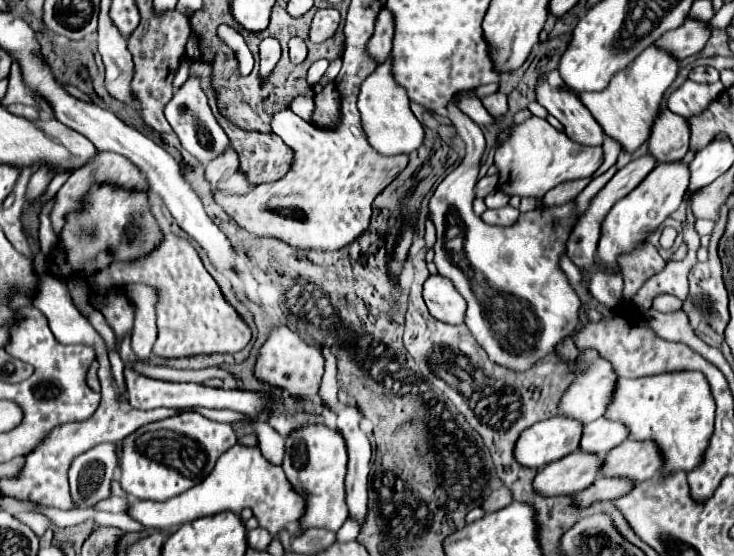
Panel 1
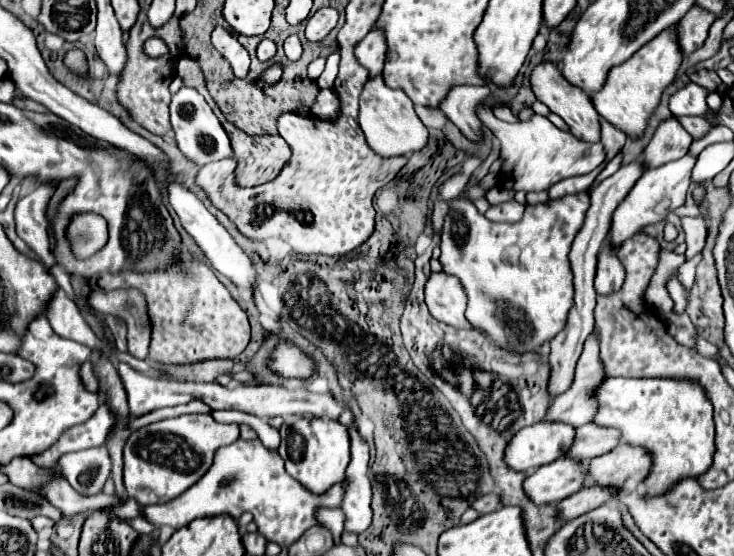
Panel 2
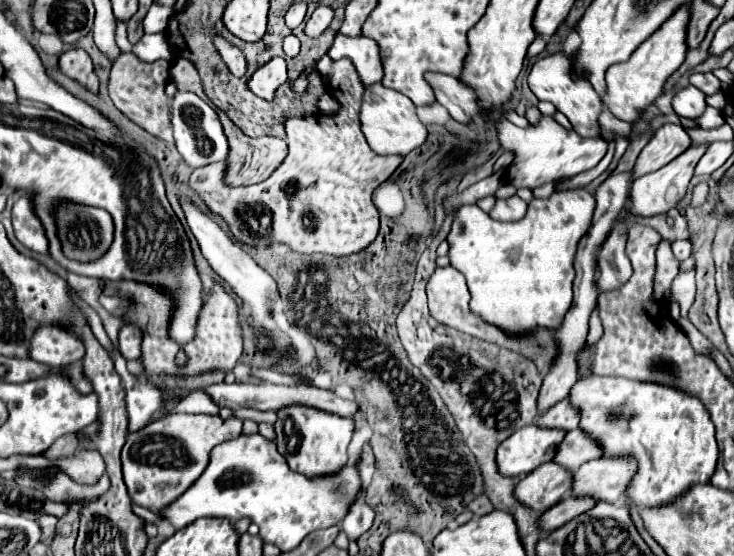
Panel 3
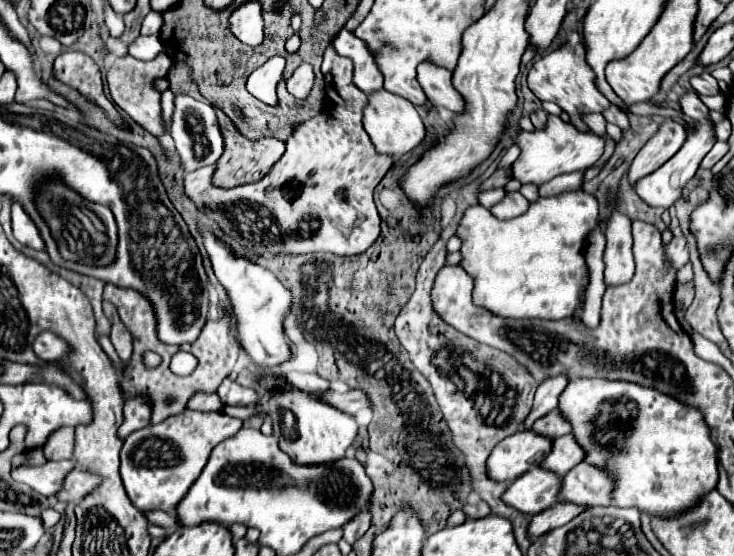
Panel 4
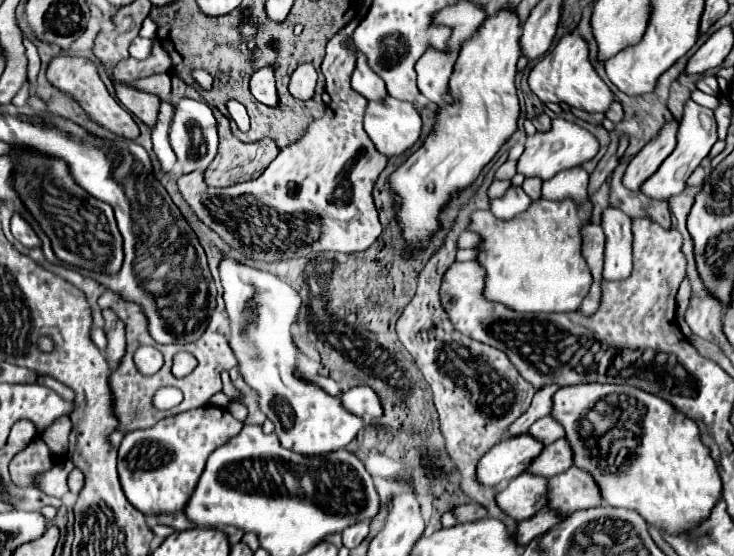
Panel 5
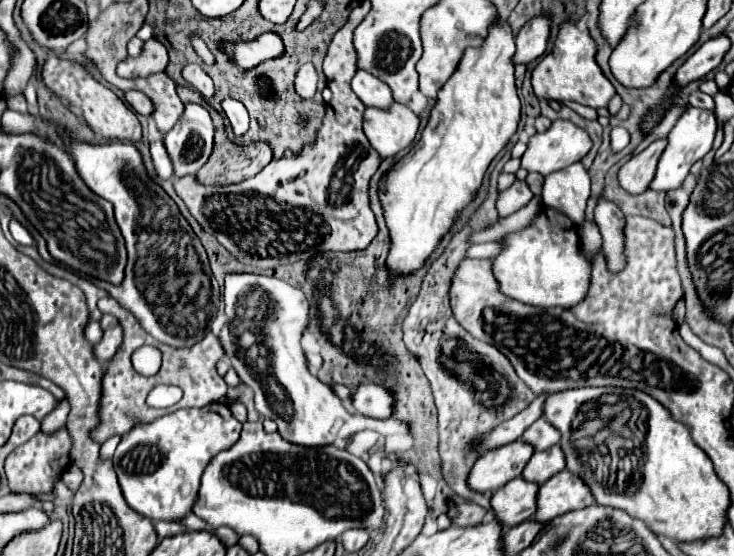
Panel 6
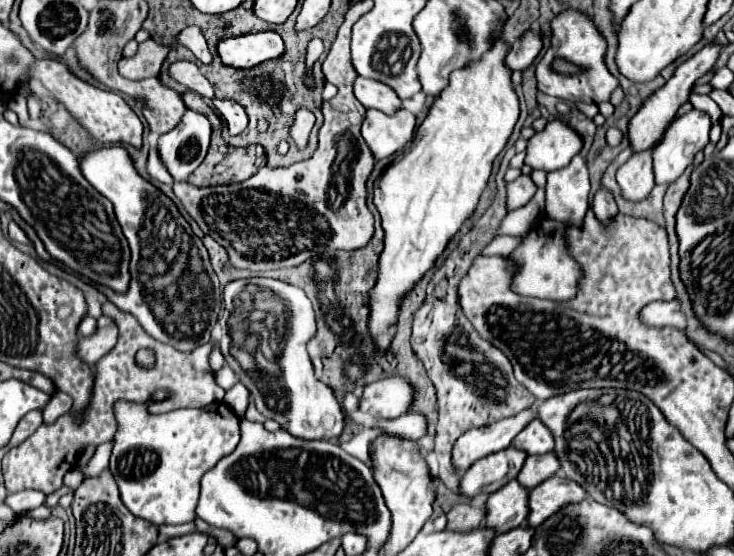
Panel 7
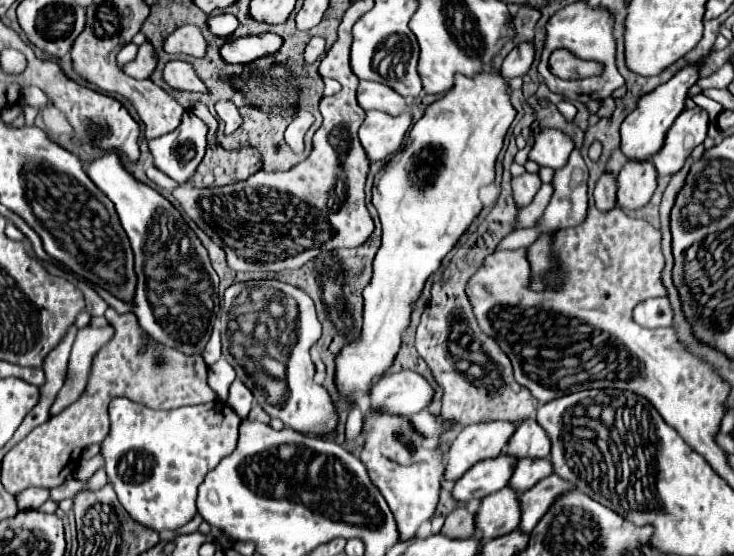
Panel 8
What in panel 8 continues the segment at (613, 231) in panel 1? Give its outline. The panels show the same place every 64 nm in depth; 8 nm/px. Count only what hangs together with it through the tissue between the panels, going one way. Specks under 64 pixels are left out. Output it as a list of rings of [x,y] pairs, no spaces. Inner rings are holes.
[[[694,106],[682,110],[666,134],[664,150],[660,150],[656,158],[652,158],[658,174],[666,176],[676,174],[684,166],[686,158],[692,154],[694,146],[704,142],[706,132],[708,132],[708,114],[702,108]]]

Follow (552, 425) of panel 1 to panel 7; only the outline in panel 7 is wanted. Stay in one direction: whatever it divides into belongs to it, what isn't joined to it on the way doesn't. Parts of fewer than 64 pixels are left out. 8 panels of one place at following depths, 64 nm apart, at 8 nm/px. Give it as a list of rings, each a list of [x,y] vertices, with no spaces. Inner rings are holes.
[[[508,446],[492,456],[486,456],[472,464],[460,480],[460,494],[474,498],[480,492],[492,494],[514,480],[524,464],[526,454]]]

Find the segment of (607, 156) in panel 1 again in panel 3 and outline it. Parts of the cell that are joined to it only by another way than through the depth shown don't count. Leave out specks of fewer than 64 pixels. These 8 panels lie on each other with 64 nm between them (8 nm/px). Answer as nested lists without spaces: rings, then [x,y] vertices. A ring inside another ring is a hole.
[[[604,110],[602,114],[600,114],[600,126],[602,126],[602,132],[604,132],[604,136],[608,138],[608,140],[612,140],[612,132],[618,132],[618,134],[622,134],[622,136],[628,136],[630,134],[630,130],[632,130],[632,124],[630,122],[624,122],[624,120],[620,120],[620,118],[616,118],[610,110]]]

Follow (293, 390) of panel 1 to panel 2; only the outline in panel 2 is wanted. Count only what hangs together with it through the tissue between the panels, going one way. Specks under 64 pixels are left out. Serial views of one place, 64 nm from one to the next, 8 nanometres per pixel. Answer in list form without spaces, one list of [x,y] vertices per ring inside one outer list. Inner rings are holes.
[[[278,344],[272,358],[272,368],[286,378],[306,378],[314,368],[314,362],[294,344]]]

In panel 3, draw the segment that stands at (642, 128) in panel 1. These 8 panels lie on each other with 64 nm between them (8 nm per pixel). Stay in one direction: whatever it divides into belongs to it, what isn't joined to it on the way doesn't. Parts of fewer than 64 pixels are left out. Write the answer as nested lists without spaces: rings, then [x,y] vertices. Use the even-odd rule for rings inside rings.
[[[682,4],[648,40],[644,40],[644,44],[638,46],[638,50],[626,62],[612,64],[606,70],[608,92],[606,92],[606,96],[602,96],[602,100],[614,116],[634,124],[638,120],[638,112],[648,108],[662,94],[664,82],[686,58],[688,20],[690,20],[690,4]]]

